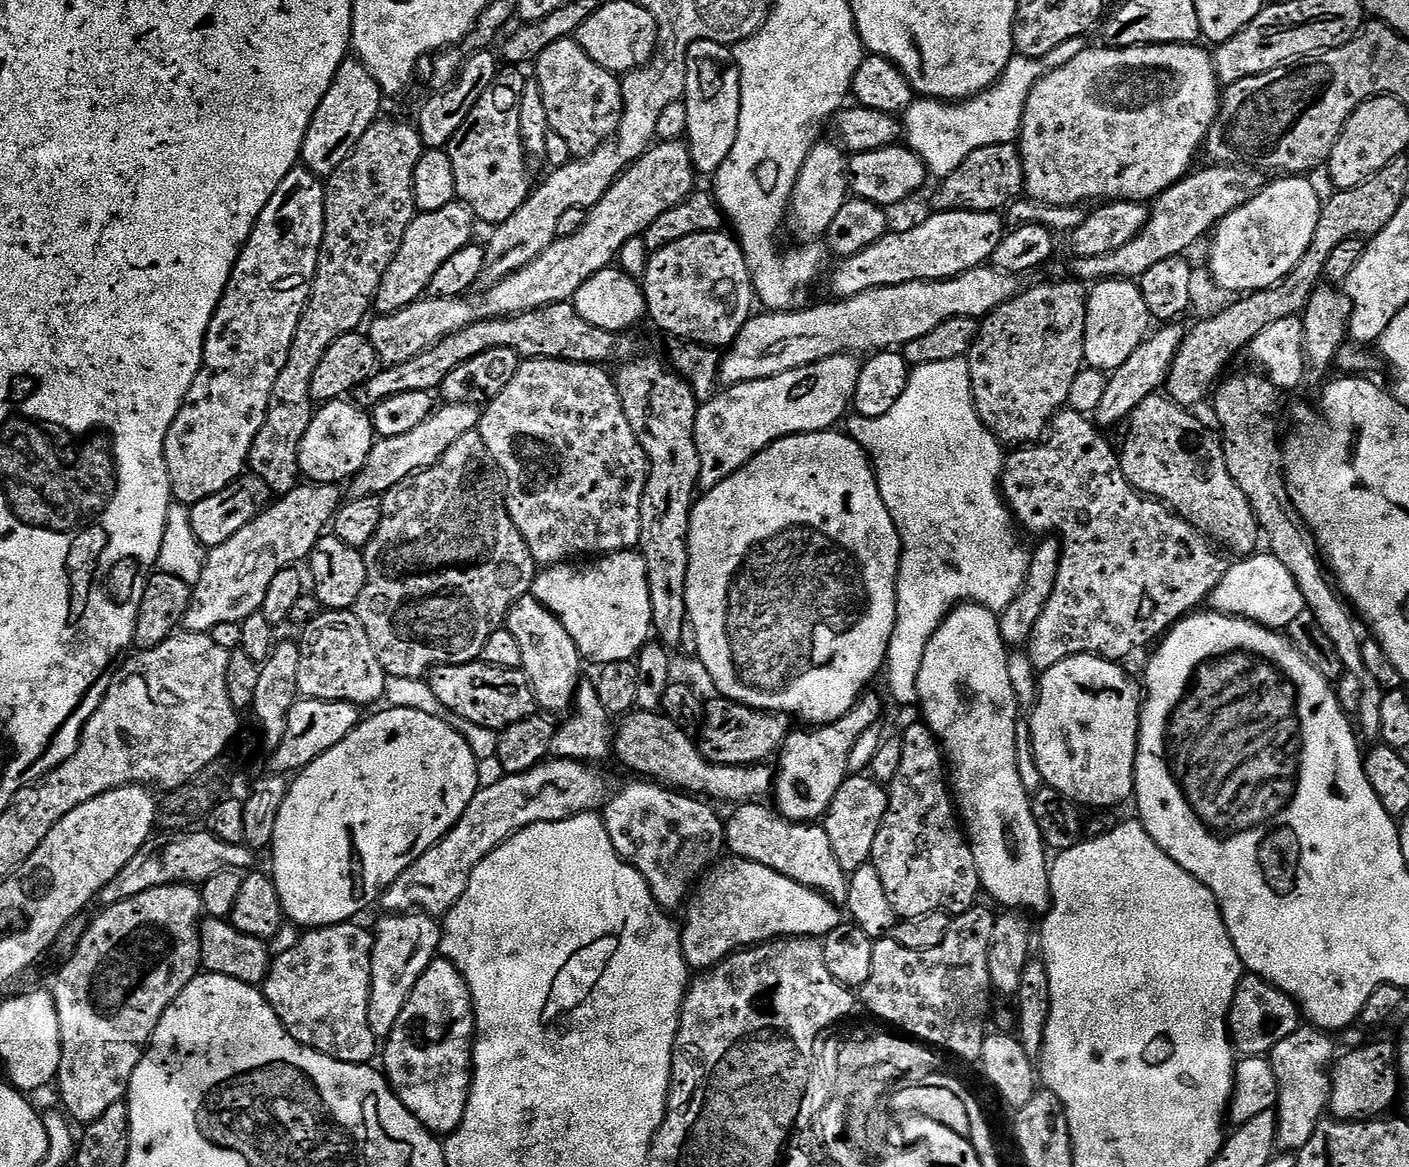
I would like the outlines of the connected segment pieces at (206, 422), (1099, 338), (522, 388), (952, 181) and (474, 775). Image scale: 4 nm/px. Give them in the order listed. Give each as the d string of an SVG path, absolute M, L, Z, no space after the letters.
M294 166L266 202L236 265L230 269L228 285L204 337L204 361L184 404L172 419L164 443L164 467L172 479L173 497L179 503L191 506L202 502L202 498L210 498L210 494L218 494L218 490L241 479L240 471L245 471L248 451L254 446L258 430L262 430L262 422L266 422L274 382L286 366L298 322L308 305L324 233L324 185L325 181L310 169Z
M1128 278L1099 281L1088 294L1084 335L1085 365L1105 374L1112 373L1138 350L1149 335L1148 324L1148 307L1140 293L1139 283Z
M525 359L518 366L518 374L514 374L514 378L510 378L510 382L506 385L506 390L502 390L502 394L498 394L498 398L494 398L480 413L480 427L478 429L482 442L486 442L486 450L496 461L499 471L502 473L503 479L506 481L506 499L508 501L508 513L514 522L514 526L518 530L518 534L522 534L522 538L526 542L526 546L530 550L530 554L536 559L537 565L551 566L554 564L563 564L565 562L575 561L576 556L588 556L584 558L592 558L597 554L607 554L609 552L626 552L635 549L640 543L640 511L642 510L642 494L644 487L648 481L648 459L642 450L642 446L638 442L638 438L634 438L634 432L630 430L630 422L626 422L626 414L622 410L622 402L618 398L615 379L611 375L604 373L605 369L598 364L579 364L578 362L570 362L569 360L534 360Z
M1015 143L985 146L970 154L952 174L939 181L937 212L1000 212L1025 195L1024 167Z
M385 707L385 712L377 716L361 719L354 729L342 742L318 758L301 768L298 775L289 783L286 802L282 802L282 810L278 810L278 822L274 826L274 838L270 855L272 855L272 868L270 875L276 884L278 898L284 907L285 917L291 923L304 930L315 930L334 926L335 924L347 924L355 921L359 912L367 910L371 904L375 905L383 896L384 891L391 886L414 861L422 858L426 850L430 850L443 838L451 828L464 816L466 806L474 798L474 794L481 787L478 761L471 753L466 739L444 720L442 717L431 717L419 710Z

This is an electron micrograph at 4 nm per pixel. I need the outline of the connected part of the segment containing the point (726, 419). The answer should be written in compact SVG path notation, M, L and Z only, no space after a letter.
M855 355L831 356L822 362L778 374L774 378L758 378L754 382L742 382L717 391L714 398L703 401L696 409L694 442L698 446L701 489L707 490L726 482L739 468L745 468L762 450L774 441L787 436L801 436L807 432L827 432L835 429L844 415L853 407L854 390L858 390L858 374L861 361Z

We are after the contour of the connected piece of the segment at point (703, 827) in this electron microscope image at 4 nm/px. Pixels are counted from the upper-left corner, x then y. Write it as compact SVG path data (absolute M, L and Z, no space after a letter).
M636 782L628 784L621 792L613 791L610 799L603 805L602 819L610 834L614 850L625 864L632 864L646 878L656 905L665 910L673 910L685 903L700 877L721 859L726 848L724 839L725 821L711 808L711 803L685 794L679 790L669 790L655 782Z

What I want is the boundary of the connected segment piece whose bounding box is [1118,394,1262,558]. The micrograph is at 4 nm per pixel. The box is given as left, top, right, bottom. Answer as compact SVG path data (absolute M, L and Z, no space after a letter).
M1167 395L1146 397L1127 421L1128 437L1118 452L1120 469L1141 496L1167 504L1221 549L1233 548L1240 558L1251 556L1262 544L1259 520L1227 470L1221 437L1192 414Z

